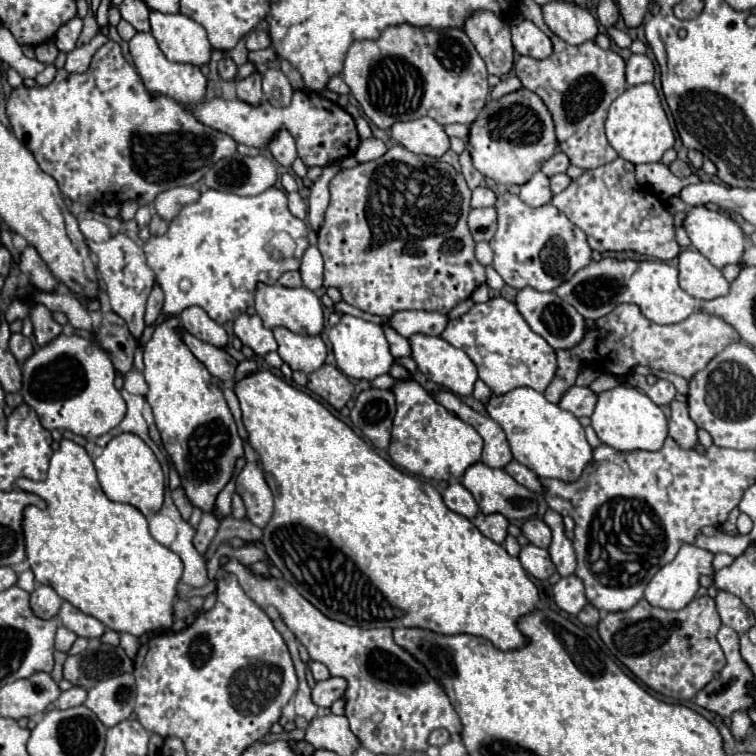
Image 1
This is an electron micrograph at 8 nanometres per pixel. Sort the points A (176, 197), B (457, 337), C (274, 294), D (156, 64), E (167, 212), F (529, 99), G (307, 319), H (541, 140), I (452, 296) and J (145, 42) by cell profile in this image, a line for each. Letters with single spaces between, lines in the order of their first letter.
A E
B
C G
D J
F H
I

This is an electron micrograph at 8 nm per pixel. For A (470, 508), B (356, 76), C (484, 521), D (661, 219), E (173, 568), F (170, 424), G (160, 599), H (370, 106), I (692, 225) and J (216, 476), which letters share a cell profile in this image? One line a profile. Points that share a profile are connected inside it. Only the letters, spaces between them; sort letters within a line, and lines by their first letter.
A
B H
C
D
E G
F J
I

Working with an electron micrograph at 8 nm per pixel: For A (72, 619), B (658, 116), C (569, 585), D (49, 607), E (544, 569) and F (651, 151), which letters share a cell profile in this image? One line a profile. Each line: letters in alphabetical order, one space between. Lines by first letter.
A
B F
C
D
E

